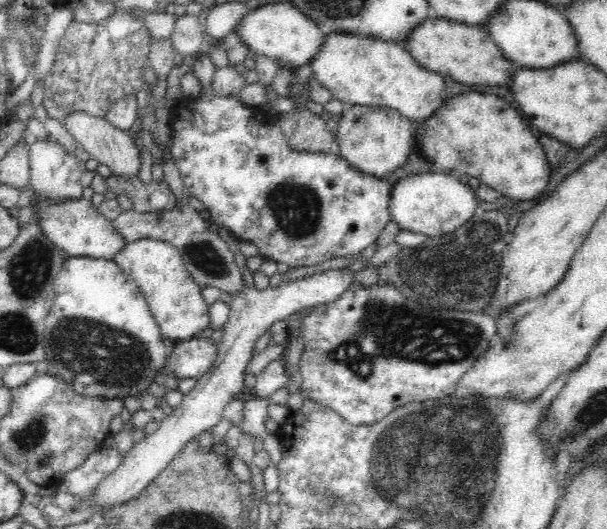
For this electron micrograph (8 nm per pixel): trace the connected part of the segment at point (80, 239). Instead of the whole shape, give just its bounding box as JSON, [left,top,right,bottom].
[30,192,126,260]

